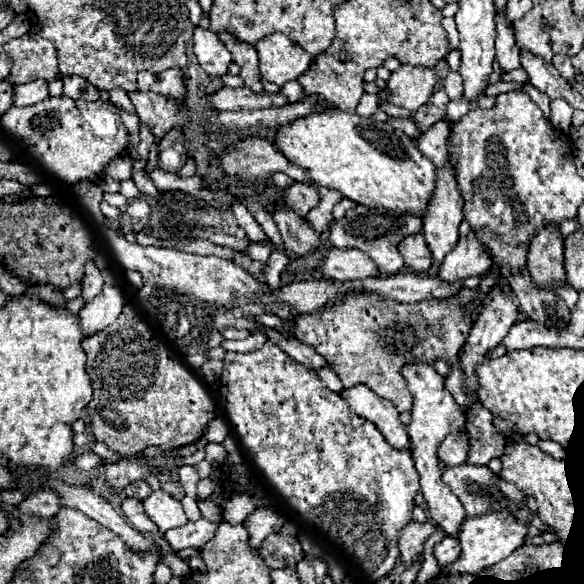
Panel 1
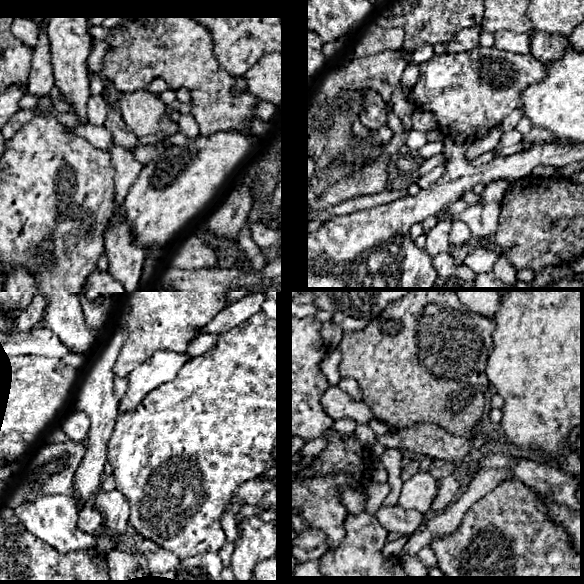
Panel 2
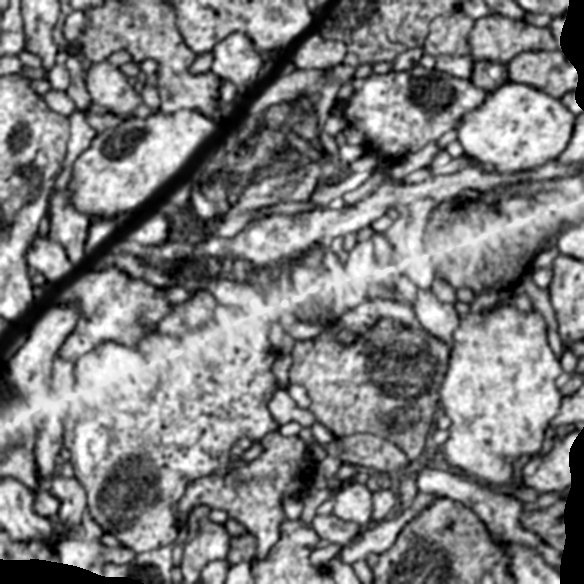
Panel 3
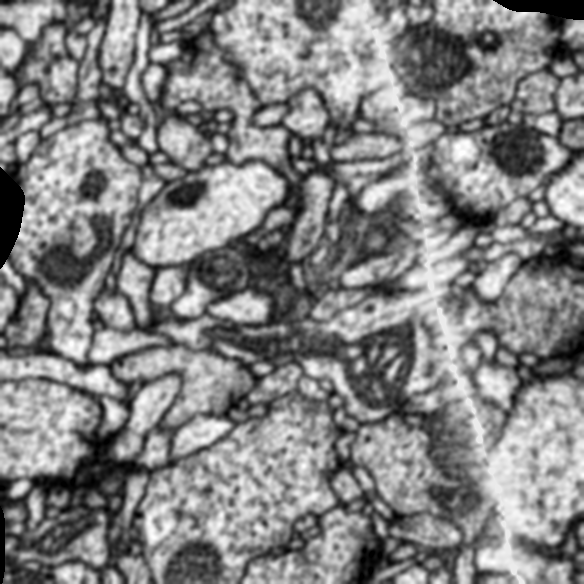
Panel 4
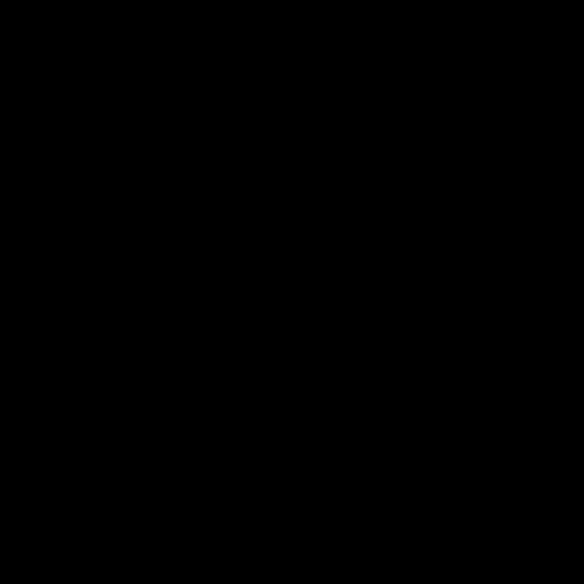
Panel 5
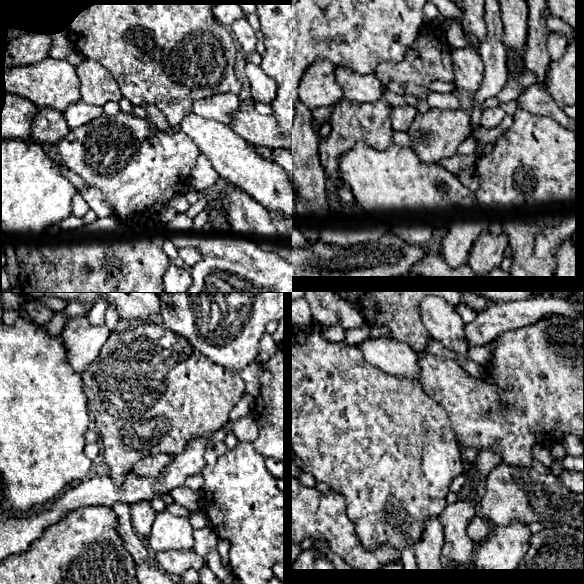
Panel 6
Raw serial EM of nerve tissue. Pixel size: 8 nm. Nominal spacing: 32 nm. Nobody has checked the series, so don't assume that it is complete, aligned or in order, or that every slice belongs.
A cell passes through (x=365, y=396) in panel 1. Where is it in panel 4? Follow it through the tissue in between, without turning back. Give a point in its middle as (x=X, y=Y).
(x=201, y=433)

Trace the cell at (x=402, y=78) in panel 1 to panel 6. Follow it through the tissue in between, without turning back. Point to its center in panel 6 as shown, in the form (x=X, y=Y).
(x=433, y=136)

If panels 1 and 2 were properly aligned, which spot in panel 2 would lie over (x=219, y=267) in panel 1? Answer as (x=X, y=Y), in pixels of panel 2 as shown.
(x=334, y=228)

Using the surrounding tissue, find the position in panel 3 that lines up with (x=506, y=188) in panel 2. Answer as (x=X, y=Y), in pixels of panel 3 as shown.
(x=430, y=209)

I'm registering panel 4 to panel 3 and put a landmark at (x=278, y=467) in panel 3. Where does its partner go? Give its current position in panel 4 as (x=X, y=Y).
(x=340, y=546)

